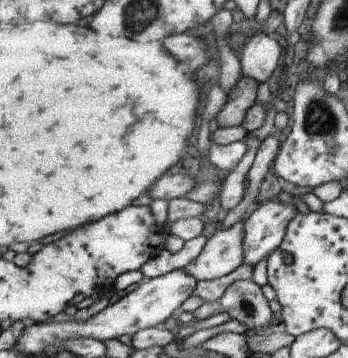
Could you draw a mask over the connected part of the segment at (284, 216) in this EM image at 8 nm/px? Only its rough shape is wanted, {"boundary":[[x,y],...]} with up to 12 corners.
{"boundary":[[292,202],[259,204],[245,217],[244,263],[281,244],[298,215]]}

